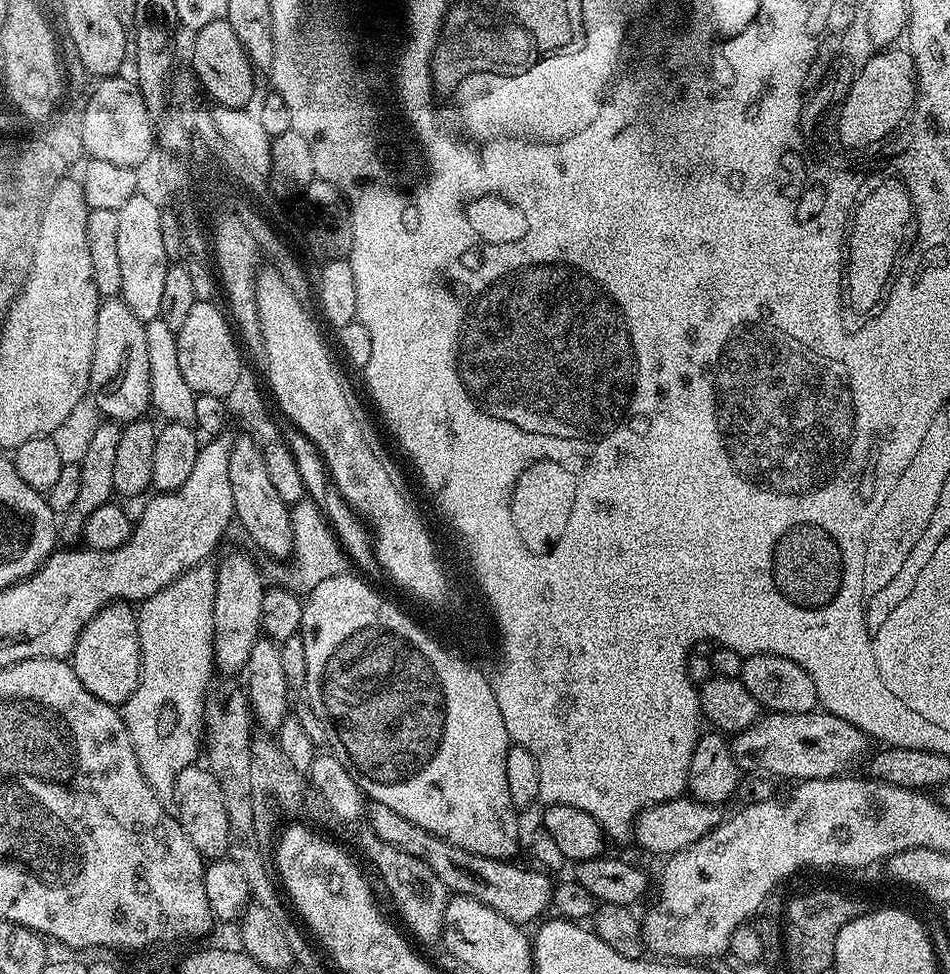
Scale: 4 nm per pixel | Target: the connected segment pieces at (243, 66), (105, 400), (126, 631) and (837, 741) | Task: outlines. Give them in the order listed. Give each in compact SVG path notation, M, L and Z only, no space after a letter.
M220 20L208 26L202 26L194 32L192 40L192 65L190 71L196 77L199 87L222 108L248 108L252 95L256 92L257 69L252 67L246 50L242 50L242 42L234 34L230 22Z
M119 298L101 299L98 306L98 318L96 319L96 333L94 334L94 358L90 366L90 389L91 399L96 399L96 404L100 407L101 417L107 418L112 422L127 422L129 420L139 420L145 415L144 411L149 411L152 402L152 367L150 366L150 350L148 349L148 335L144 329L145 321L138 318L138 314L134 314L134 310L130 310L130 306L126 306L126 302Z
M128 602L107 604L82 630L74 646L70 663L78 682L94 698L113 706L122 706L140 684L140 639L137 609Z
M826 710L802 714L768 712L746 730L735 733L730 743L741 773L764 771L770 776L791 782L828 780L831 776L845 775L870 752L869 736L858 730L858 726L846 722L846 718L838 718Z

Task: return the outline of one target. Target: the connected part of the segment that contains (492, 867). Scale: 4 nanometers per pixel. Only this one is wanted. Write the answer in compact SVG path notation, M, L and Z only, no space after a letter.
M373 803L367 809L366 820L375 830L376 836L384 842L398 846L398 850L410 854L410 858L414 858L416 862L426 862L426 866L430 866L430 870L434 870L434 874L442 878L449 893L474 898L482 902L482 906L490 906L490 910L502 914L510 922L528 926L531 920L539 921L545 915L543 912L552 908L554 880L547 871L531 872L528 868L519 868L512 864L516 862L495 860L489 856L474 854L470 850L462 850L462 846L454 846L449 840L443 840L430 830L422 830L422 826L410 822L410 818L394 814L390 806Z

